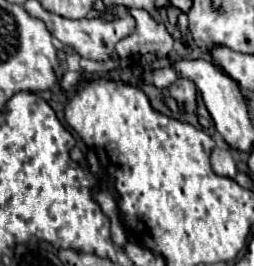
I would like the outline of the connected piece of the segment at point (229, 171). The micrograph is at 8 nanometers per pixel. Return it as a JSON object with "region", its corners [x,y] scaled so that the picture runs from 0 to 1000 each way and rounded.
{"region":[[[846,556],[827,590],[839,643],[886,665],[925,669],[937,635],[902,564]]]}

